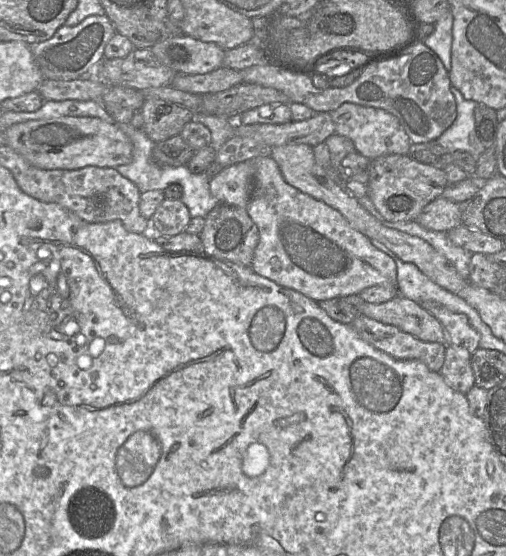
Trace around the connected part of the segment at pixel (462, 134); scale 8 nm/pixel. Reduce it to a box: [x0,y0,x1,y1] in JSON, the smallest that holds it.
[437,85,486,160]

